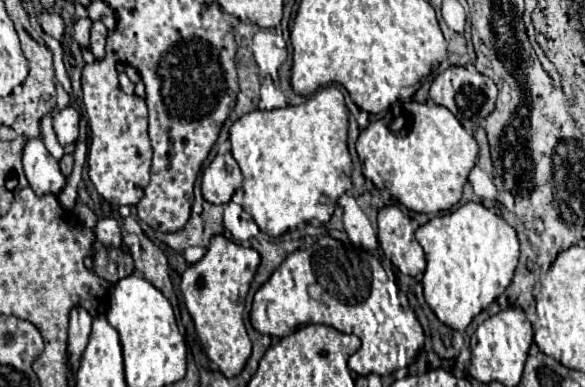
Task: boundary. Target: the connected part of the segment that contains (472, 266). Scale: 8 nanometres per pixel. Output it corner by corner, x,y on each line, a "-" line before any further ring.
465,203
447,215
433,217
417,229
415,237
427,259
421,281
425,301
441,323
459,331
507,289
519,261
515,229
481,203

